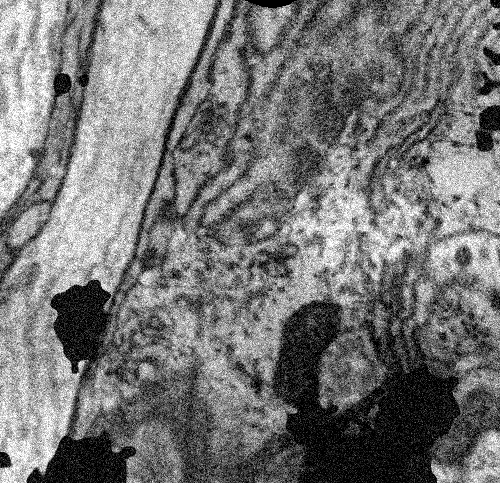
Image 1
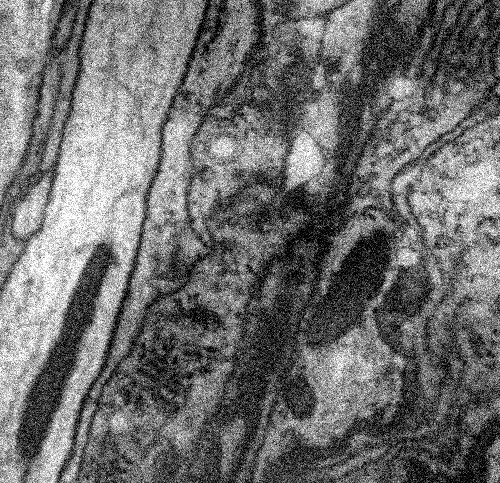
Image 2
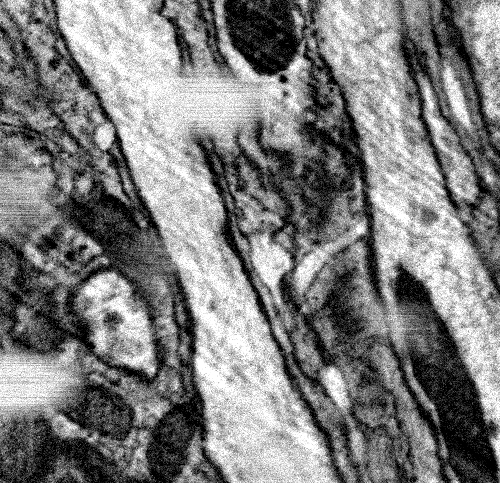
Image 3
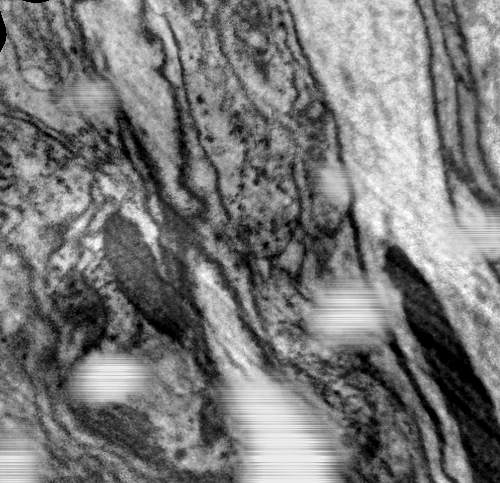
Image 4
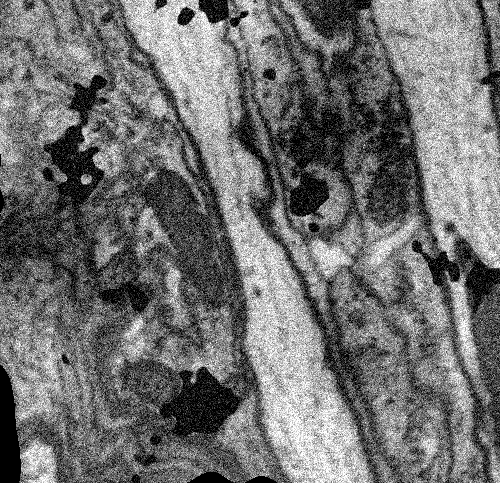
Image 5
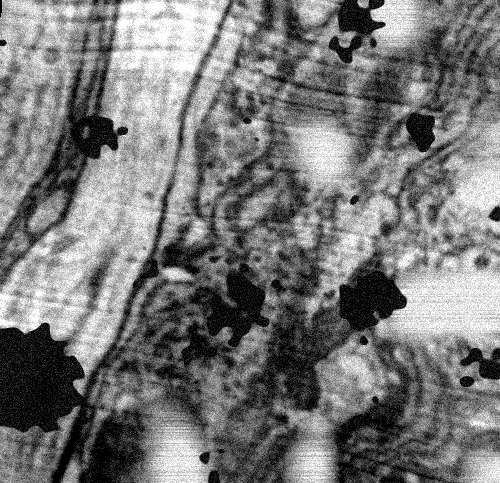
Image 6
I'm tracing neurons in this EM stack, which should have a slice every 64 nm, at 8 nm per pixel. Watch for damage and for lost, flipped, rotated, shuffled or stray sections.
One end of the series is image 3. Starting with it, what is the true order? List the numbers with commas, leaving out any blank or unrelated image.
3, 5, 4, 2, 6, 1

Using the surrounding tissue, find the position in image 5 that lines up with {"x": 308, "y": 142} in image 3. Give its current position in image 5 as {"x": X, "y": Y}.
{"x": 363, "y": 127}

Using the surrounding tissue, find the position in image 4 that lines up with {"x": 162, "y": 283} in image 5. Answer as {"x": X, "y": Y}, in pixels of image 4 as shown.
{"x": 103, "y": 305}

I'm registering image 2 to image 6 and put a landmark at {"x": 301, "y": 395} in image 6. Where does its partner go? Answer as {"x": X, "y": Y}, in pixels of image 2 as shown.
{"x": 294, "y": 397}

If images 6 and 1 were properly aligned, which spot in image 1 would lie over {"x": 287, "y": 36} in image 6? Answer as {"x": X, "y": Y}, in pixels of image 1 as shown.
{"x": 269, "y": 45}

